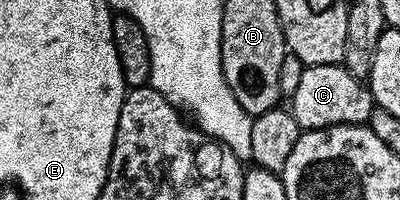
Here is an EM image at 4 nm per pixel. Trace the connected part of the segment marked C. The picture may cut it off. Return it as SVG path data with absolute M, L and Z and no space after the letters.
M343 63L307 66L290 98L290 112L301 130L325 129L331 125L363 125L370 119L373 108L372 92L367 84L350 75Z

